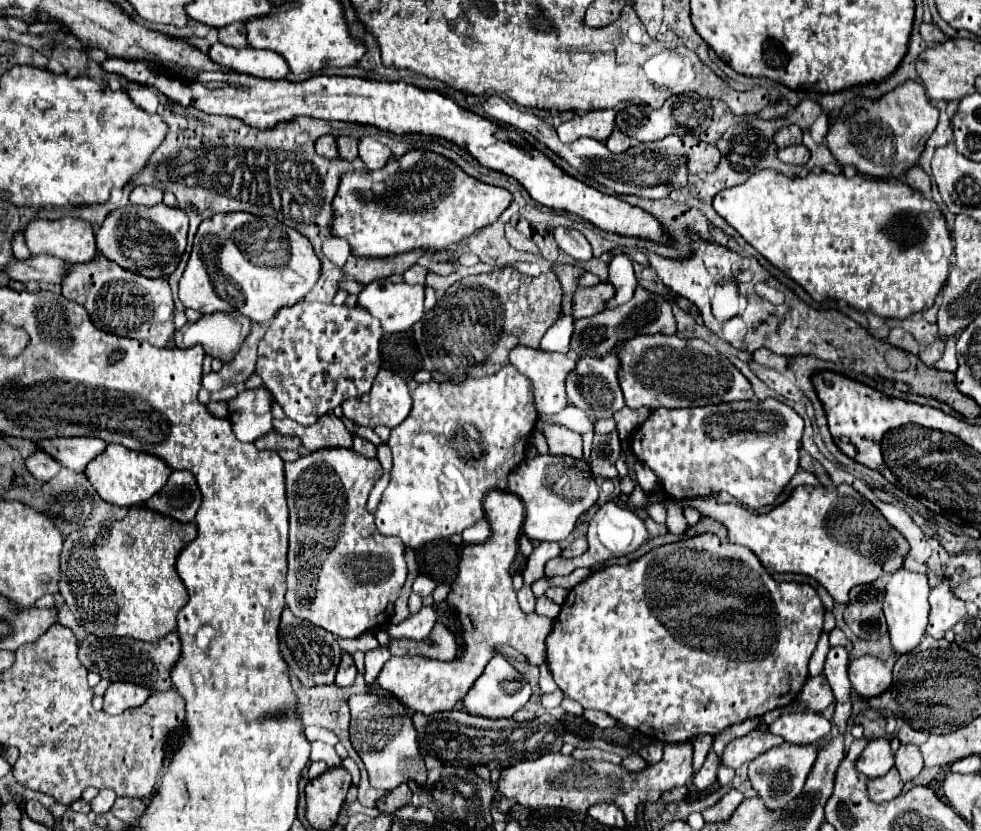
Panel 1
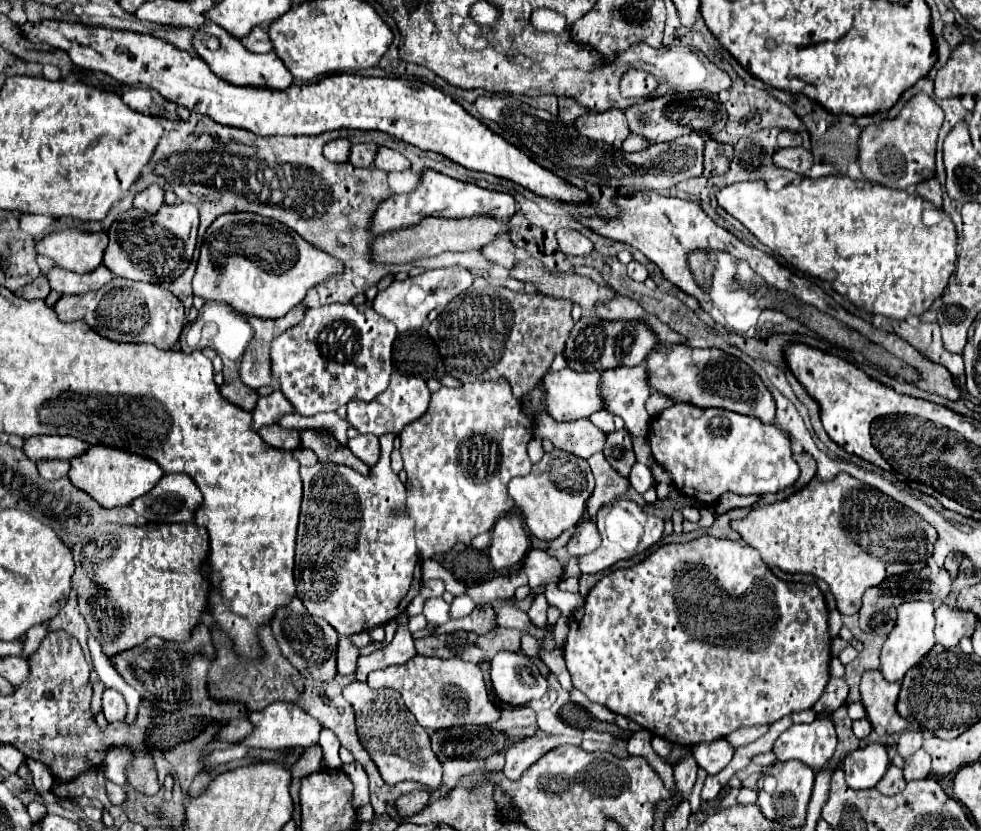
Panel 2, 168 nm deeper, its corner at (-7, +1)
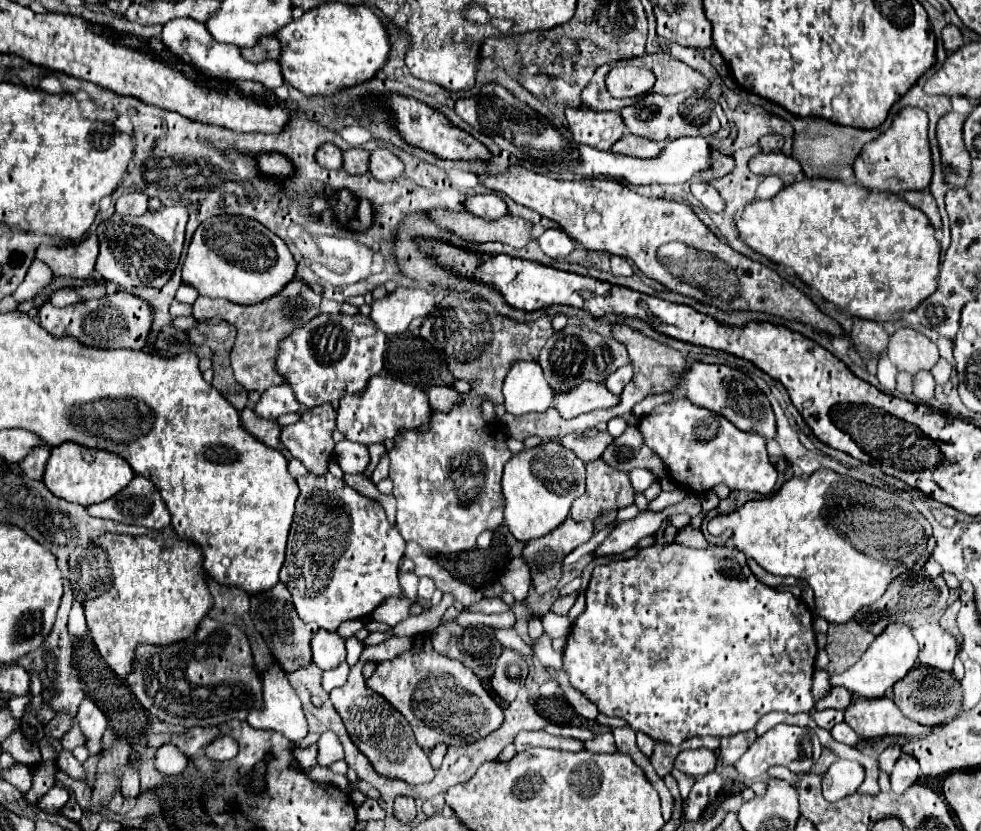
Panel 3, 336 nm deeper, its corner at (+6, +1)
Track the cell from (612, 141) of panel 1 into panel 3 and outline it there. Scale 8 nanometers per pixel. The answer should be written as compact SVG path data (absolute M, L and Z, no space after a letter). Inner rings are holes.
M625 134L621 140L617 140L611 146L611 152L633 156L633 158L657 158L661 154L661 150L663 150L661 142L639 138L633 134Z

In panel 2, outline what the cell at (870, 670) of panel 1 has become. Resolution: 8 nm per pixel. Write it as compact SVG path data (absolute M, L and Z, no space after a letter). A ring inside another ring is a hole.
M868 670L862 676L860 682L862 704L878 736L888 736L908 728L908 722L904 718L898 718L896 712L898 692L900 692L900 684L888 682L880 670Z

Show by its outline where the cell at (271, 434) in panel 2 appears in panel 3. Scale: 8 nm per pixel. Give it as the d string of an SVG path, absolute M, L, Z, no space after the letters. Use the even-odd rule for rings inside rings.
M247 404L241 410L241 424L247 432L251 432L255 438L259 438L263 444L277 448L279 446L279 430L281 426L277 424L277 420L265 420L259 418L253 410L253 404Z

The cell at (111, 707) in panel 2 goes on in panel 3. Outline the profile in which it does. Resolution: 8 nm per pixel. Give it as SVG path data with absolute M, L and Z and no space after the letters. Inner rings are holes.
M85 698L79 706L75 720L85 736L85 746L89 748L89 754L99 754L103 744L103 732L107 728L107 718L101 708L91 698Z

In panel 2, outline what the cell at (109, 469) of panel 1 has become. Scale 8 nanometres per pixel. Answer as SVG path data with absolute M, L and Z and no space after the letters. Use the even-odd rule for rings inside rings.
M90 446L86 454L80 458L70 460L70 472L68 478L76 488L86 490L92 498L96 498L104 508L116 508L116 506L130 506L136 498L148 494L160 482L164 476L164 470L156 462L144 456L136 456L132 452L112 448L112 446Z

